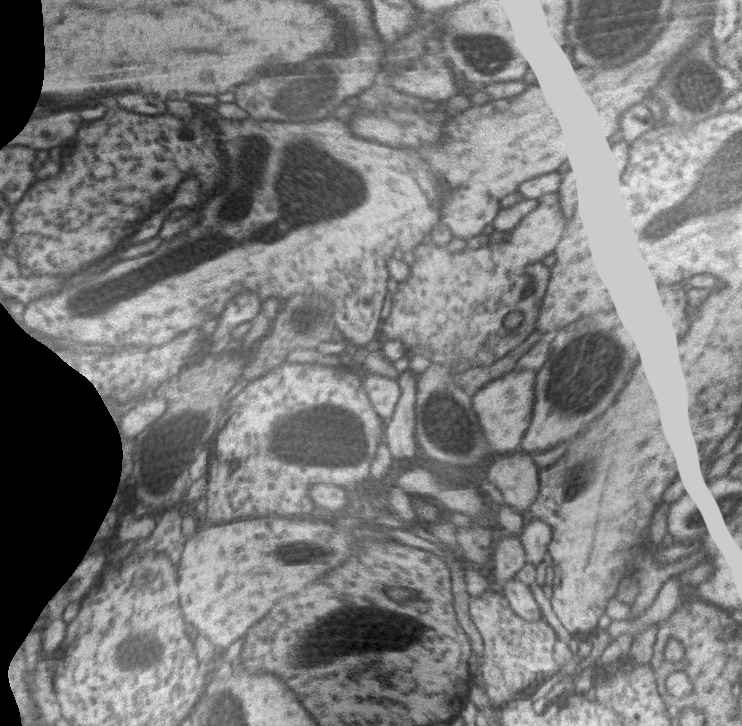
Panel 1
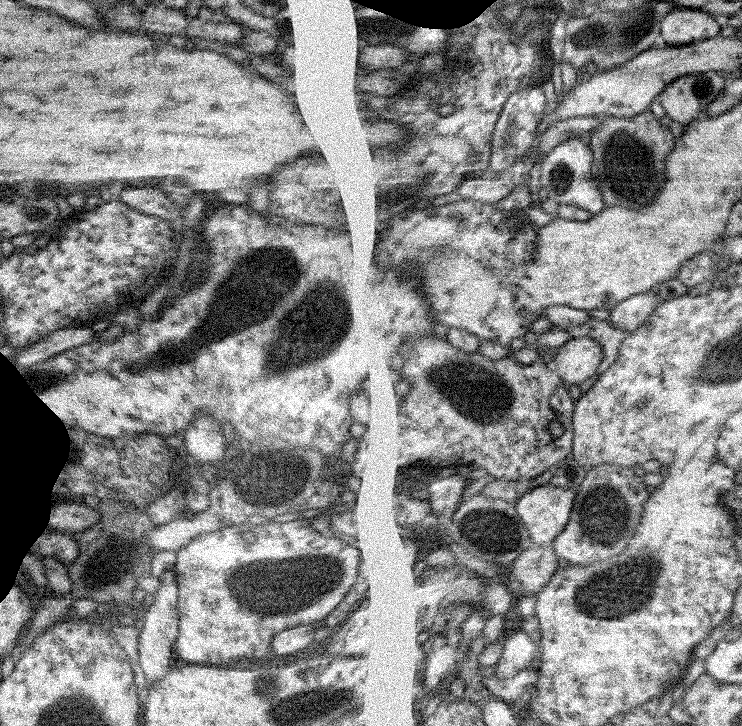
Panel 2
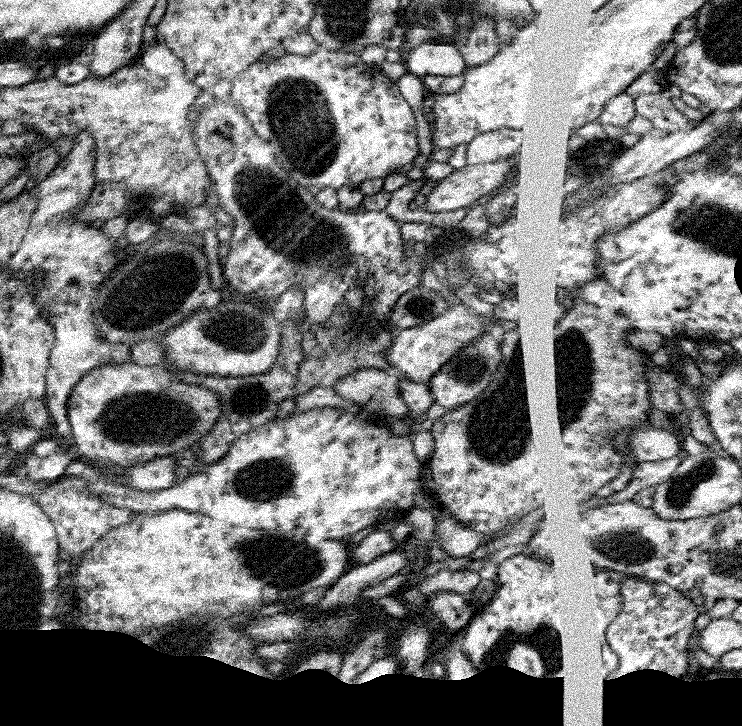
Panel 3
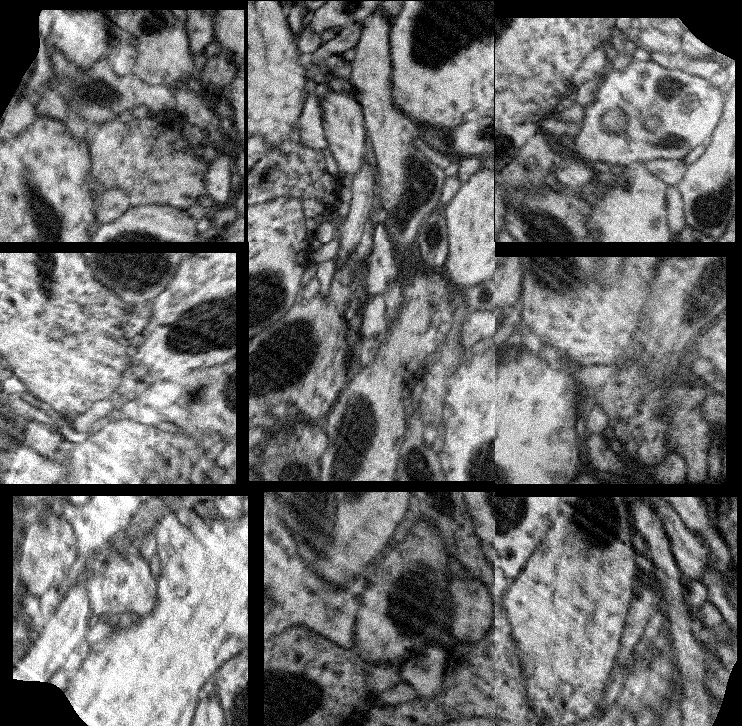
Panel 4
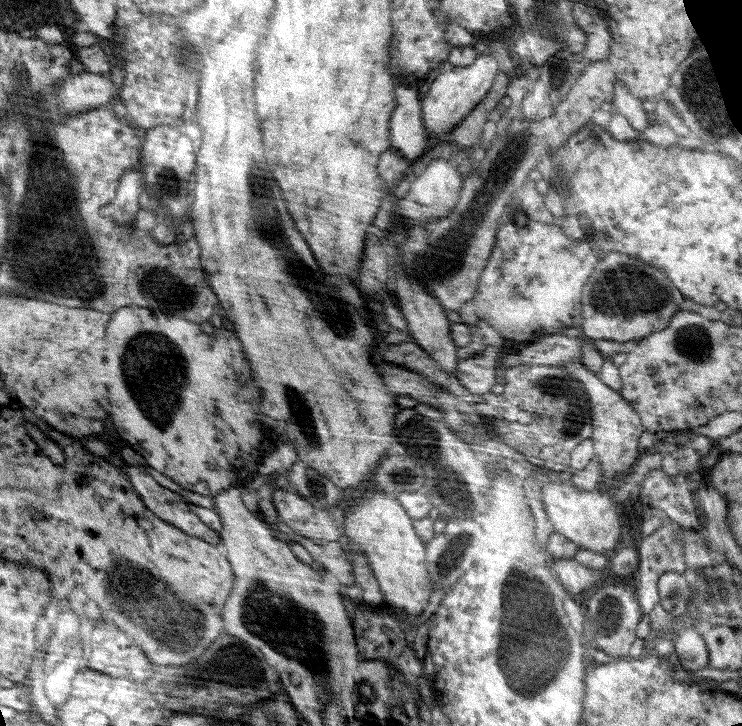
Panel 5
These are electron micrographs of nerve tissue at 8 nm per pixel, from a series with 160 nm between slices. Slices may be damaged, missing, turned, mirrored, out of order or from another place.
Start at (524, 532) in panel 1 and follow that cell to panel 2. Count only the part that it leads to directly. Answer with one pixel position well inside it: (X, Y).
(519, 650)

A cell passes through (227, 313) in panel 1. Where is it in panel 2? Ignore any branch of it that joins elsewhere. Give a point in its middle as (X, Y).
(207, 443)

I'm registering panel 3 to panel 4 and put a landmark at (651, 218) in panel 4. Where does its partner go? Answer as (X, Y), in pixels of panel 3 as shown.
(646, 459)

